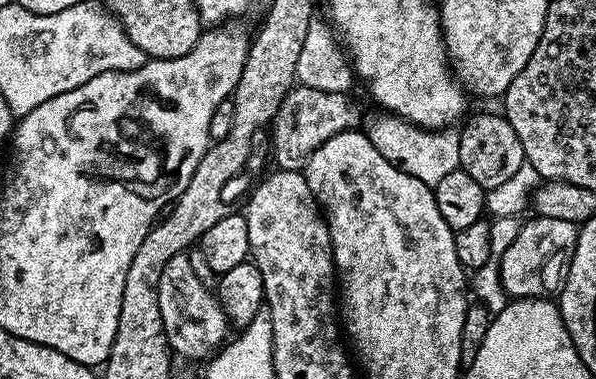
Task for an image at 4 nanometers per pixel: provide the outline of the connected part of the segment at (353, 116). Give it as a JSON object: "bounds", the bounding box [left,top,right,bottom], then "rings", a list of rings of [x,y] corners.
{"bounds":[270,85,360,171],"rings":[[[296,85],[285,96],[275,121],[270,127],[271,146],[275,149],[274,165],[281,170],[302,171],[309,156],[333,136],[346,130],[354,130],[360,124],[359,106],[350,93],[318,91],[317,88]]]}

